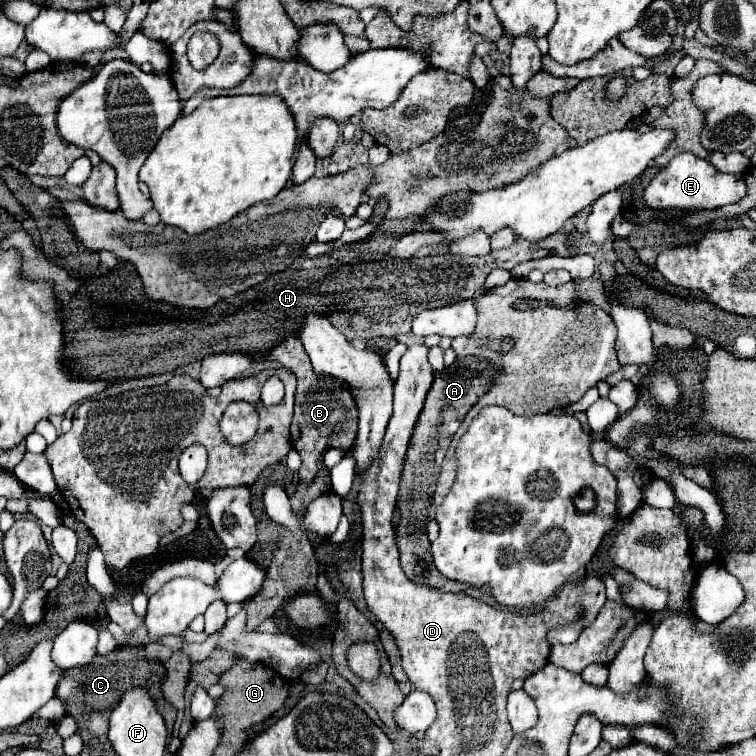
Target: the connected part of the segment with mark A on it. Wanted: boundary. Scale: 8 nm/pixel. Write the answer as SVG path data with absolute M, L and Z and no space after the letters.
M466 357L462 361L454 361L450 365L450 371L446 369L446 371L436 373L436 379L434 379L434 383L432 383L432 387L428 391L424 409L422 409L422 413L418 417L416 427L414 427L414 433L412 433L412 439L410 439L410 445L408 445L408 451L406 451L406 459L404 459L402 479L400 479L400 491L398 491L398 511L400 511L400 517L398 517L398 523L396 523L394 531L396 531L396 545L398 545L398 551L400 551L402 571L406 573L406 577L410 581L414 581L418 585L434 587L434 589L440 589L440 591L462 591L462 587L468 587L468 585L462 585L462 583L452 583L442 573L438 573L438 569L436 569L436 565L432 561L432 551L430 551L430 541L428 541L428 535L426 535L426 525L430 521L432 493L436 489L436 481L438 481L438 475L440 475L440 467L442 467L446 449L448 449L454 433L458 431L464 415L480 399L480 395L486 393L486 389L490 389L492 375L494 375L494 371L488 367L488 363L486 361L478 361L478 357Z

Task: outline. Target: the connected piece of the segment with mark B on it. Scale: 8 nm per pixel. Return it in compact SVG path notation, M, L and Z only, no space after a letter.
M296 335L286 337L278 347L274 347L268 359L278 361L282 367L290 369L298 377L296 407L292 419L292 445L302 457L302 467L298 471L300 483L312 483L320 471L318 461L324 455L324 451L332 447L348 451L354 443L356 421L358 421L358 409L354 397L342 379L318 379L318 375L310 365L308 353Z

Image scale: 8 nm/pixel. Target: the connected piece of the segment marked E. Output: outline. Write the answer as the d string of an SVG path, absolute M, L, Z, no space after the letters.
M680 153L652 179L644 191L644 201L652 209L716 209L728 203L736 203L746 195L742 175L730 175L718 171L710 161L698 159L690 153Z

